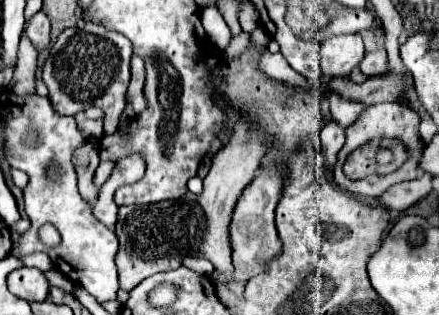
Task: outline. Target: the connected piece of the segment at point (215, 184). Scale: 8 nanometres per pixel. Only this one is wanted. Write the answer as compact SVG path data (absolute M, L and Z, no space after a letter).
M242 117L236 123L228 145L214 155L212 167L204 179L204 191L200 195L186 193L176 201L120 207L116 223L116 235L120 241L120 251L116 255L120 289L130 291L146 277L170 271L172 267L176 269L186 255L200 255L200 251L215 270L232 275L234 267L230 259L232 249L228 239L228 223L242 189L252 181L256 165L260 165L266 149L268 141L262 141L262 135L254 133L250 123Z

